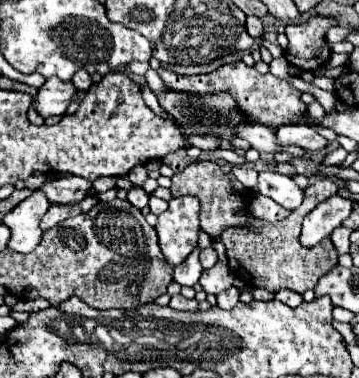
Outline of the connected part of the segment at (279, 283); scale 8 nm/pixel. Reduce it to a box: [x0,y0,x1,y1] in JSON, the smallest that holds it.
[219,177,339,293]

